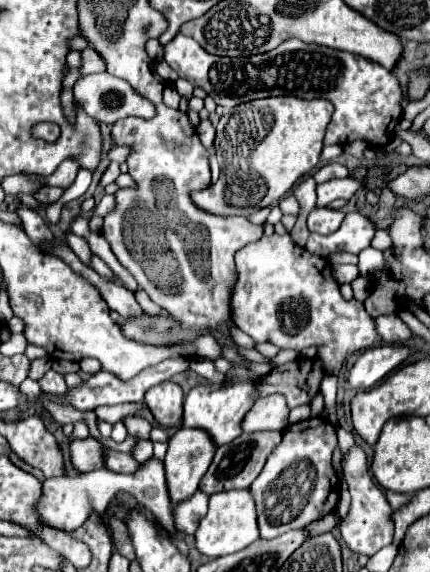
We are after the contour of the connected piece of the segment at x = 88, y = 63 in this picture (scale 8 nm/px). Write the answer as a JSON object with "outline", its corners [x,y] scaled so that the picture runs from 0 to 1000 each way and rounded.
{"outline":[[[198,84],[188,87],[188,115],[184,115],[184,126],[193,133],[212,129],[212,126],[240,126],[244,115],[240,115],[240,105],[230,101],[226,91],[212,91],[212,84]]]}

